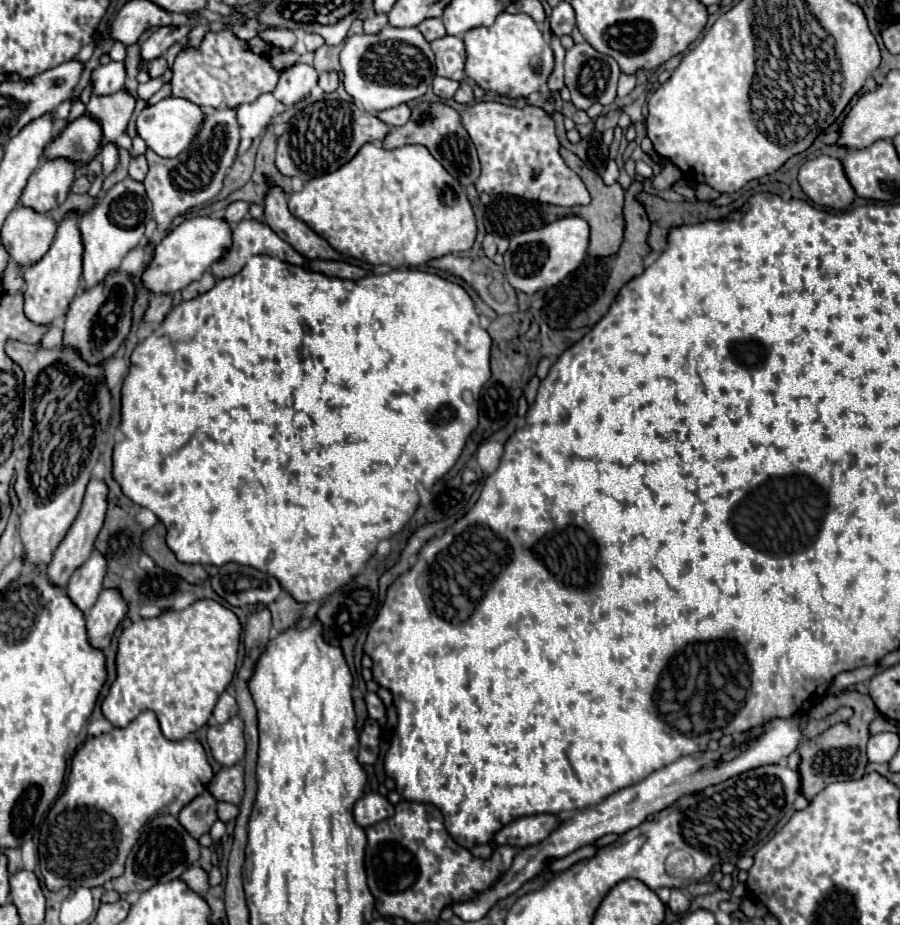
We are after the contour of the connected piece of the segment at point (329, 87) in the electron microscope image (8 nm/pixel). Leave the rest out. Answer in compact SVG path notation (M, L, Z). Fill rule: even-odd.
M327 71L327 73L321 73L319 75L319 87L325 91L325 93L331 93L335 91L339 85L339 77L335 71Z

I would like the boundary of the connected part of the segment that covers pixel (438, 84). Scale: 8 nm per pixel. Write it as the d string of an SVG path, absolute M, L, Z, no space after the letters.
M437 77L433 81L433 93L441 99L453 99L455 91L459 89L459 83L453 79L445 79L445 77Z

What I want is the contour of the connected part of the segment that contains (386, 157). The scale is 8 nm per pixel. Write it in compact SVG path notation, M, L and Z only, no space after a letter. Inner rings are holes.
M365 143L341 169L315 177L299 193L291 193L289 211L327 239L335 251L369 265L385 263L391 269L419 267L449 253L469 251L477 235L475 215L465 189L423 145L403 145L387 151Z

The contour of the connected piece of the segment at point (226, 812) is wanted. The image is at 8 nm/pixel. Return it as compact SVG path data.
M219 801L217 803L217 817L221 819L221 821L231 821L231 819L235 819L239 815L239 809L233 805L233 803L225 803L225 801Z

